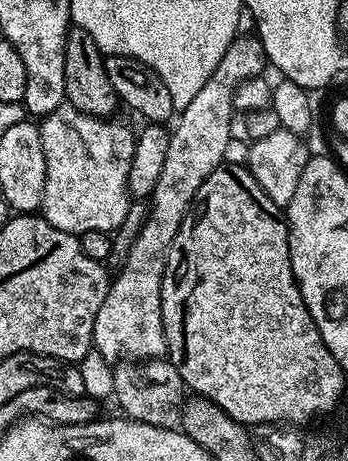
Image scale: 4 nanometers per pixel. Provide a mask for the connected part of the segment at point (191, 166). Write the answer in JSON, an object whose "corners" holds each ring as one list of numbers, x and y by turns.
{"corners":[[239,33,232,40,232,44,228,44,228,52,224,52,224,57,220,60,220,64,216,64,216,72,212,72,212,76,208,76,208,81,204,83,204,88,200,88,200,92,194,97,192,104,181,107,180,113,173,123,173,126,175,125,174,130,172,126,170,143,168,144,168,156,164,156,164,168,160,171,160,180,156,180,156,188,150,193,150,212,147,214,146,219,142,221,142,227,136,236,136,240,132,244,129,254,125,255,123,262,126,263,123,264,122,271,120,271,118,275,116,273,113,275,108,296,104,296,104,304,100,304,100,312,96,312,93,349,96,351,96,354,98,350,99,356,102,357,104,361,110,362,109,364,117,363,119,360,158,360,166,354,166,333,164,332,164,324,162,323,162,277,166,271,166,255,170,252,170,246,174,243,174,237,180,228,180,224,184,220,184,216,189,212,190,205,194,203,194,193,198,191,200,184,204,184,204,180,208,180,208,176,212,176,215,168,224,163,224,148,228,146,228,140,232,136,230,125,233,124,234,117,236,117,236,111,234,109,234,93,236,92,236,88,244,80,259,77,259,75,263,73,262,69,267,69,267,66,266,53,262,47,261,40,253,33]]}

